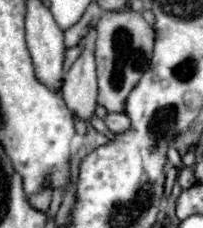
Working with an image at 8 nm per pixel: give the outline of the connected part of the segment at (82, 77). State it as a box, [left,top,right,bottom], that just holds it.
[62,27,96,119]

